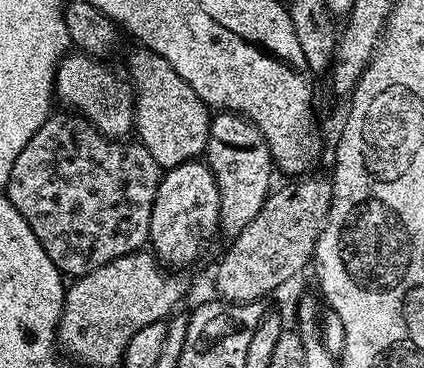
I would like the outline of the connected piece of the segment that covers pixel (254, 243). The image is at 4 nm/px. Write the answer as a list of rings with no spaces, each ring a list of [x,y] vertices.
[[[300,175],[289,185],[273,188],[268,194],[266,203],[250,223],[231,240],[232,246],[224,253],[220,266],[216,269],[216,289],[219,300],[234,305],[245,305],[248,301],[263,302],[267,293],[275,291],[279,285],[287,283],[291,277],[296,277],[304,268],[309,268],[310,262],[316,256],[316,244],[328,222],[332,206],[332,183],[327,176],[312,177]]]

